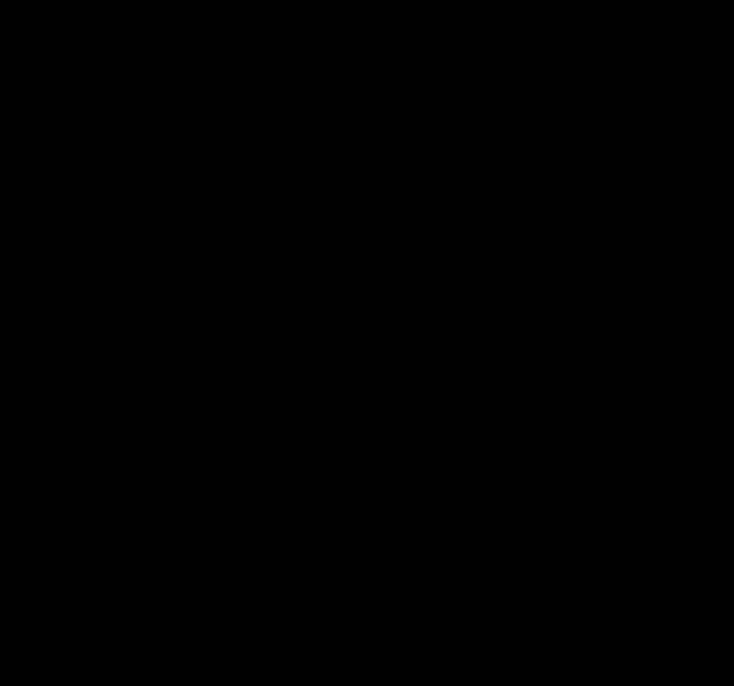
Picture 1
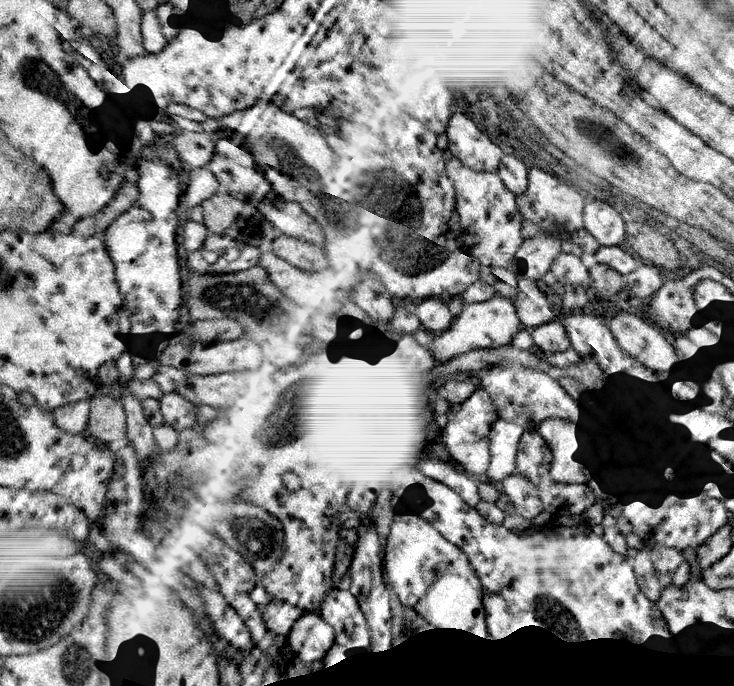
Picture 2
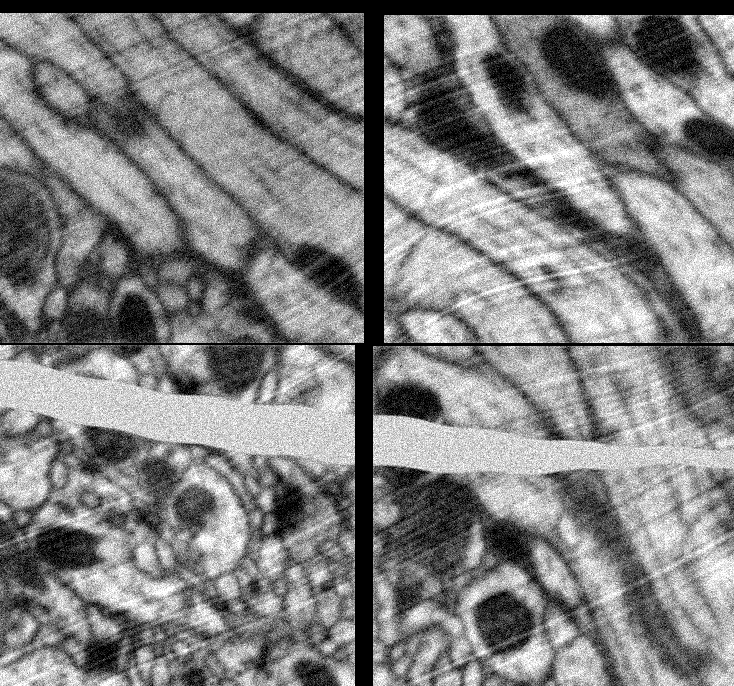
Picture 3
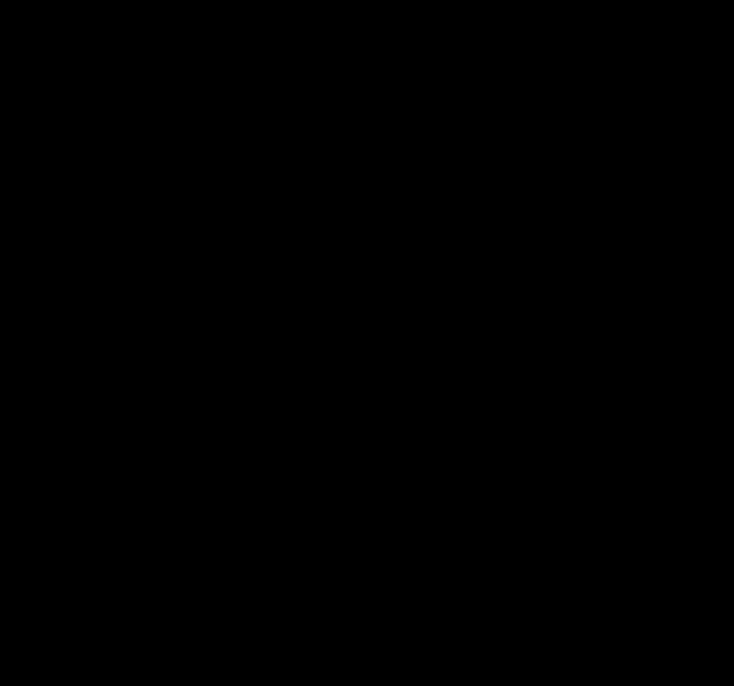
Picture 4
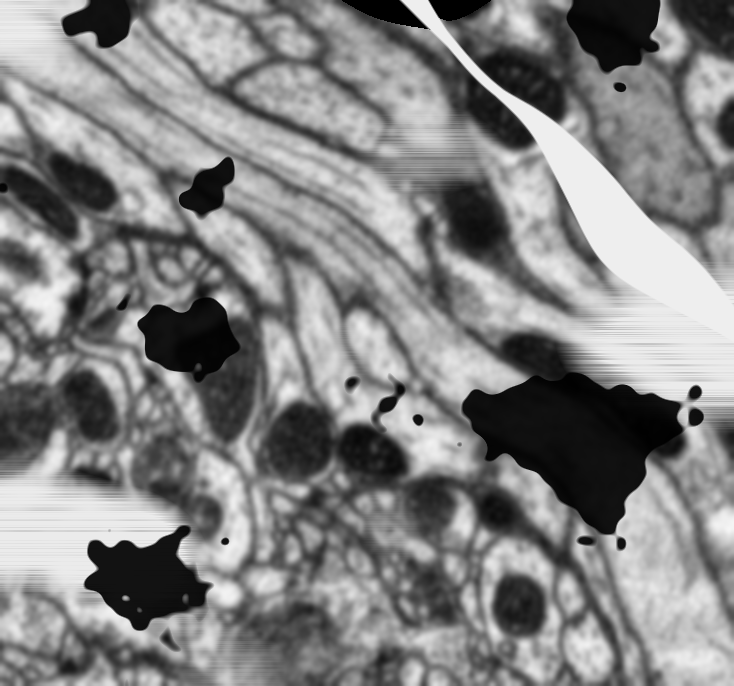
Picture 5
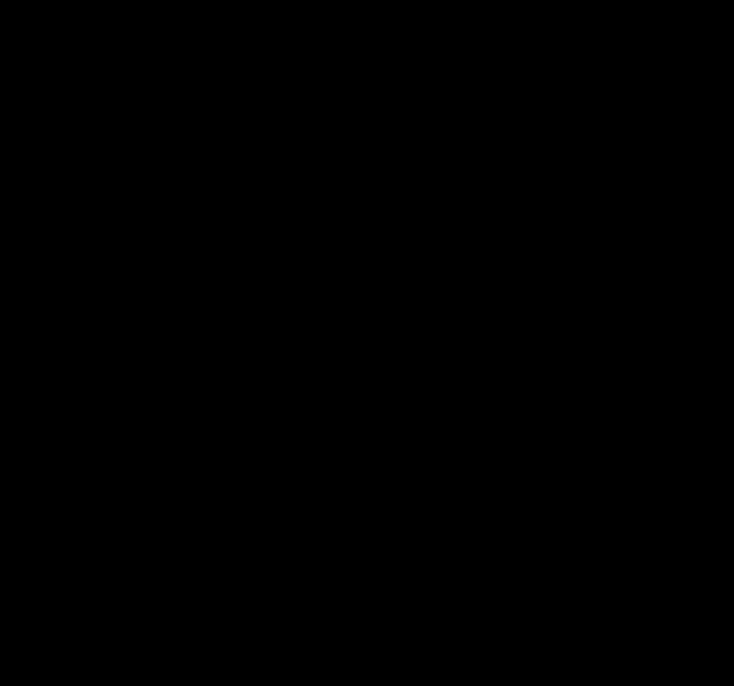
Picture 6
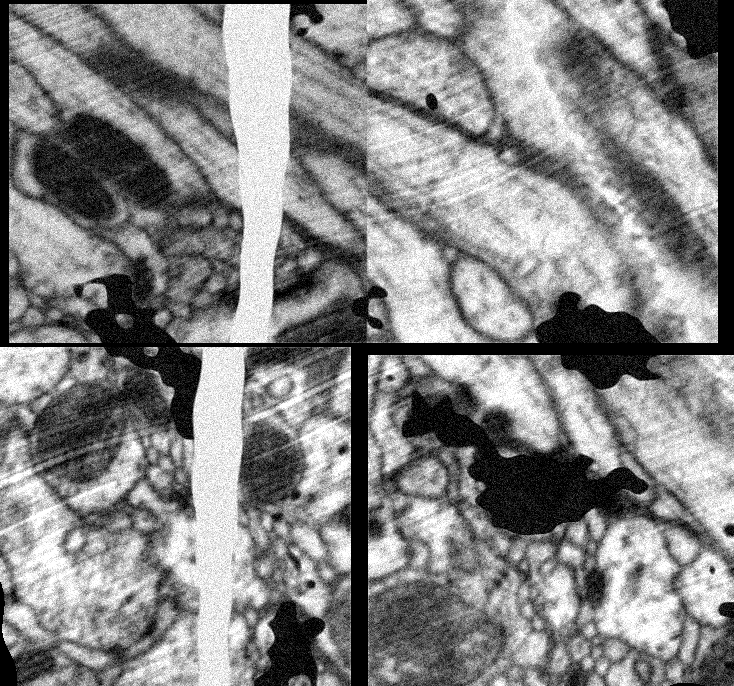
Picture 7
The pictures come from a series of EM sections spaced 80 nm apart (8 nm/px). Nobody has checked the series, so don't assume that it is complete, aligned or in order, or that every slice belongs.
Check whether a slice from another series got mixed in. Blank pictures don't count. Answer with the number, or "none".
2

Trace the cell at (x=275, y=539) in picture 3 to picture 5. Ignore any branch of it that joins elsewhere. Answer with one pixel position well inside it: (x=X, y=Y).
(x=262, y=580)

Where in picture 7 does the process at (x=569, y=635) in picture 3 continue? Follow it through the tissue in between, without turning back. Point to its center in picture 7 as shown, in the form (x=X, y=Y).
(x=682, y=543)

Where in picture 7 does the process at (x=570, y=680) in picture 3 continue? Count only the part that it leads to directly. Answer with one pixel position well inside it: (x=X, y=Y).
(x=708, y=590)

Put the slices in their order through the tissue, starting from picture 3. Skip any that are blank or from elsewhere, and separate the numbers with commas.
3, 5, 7

